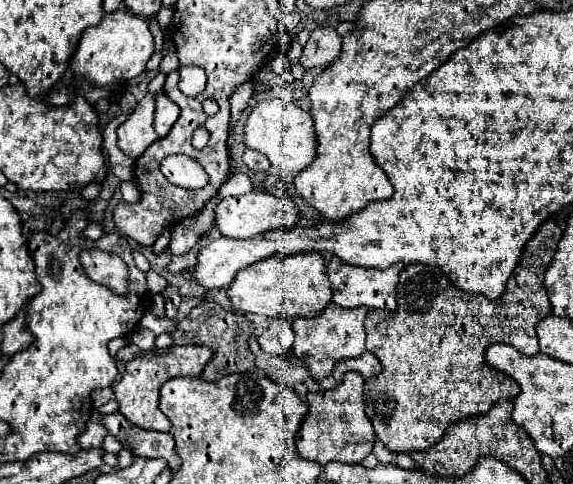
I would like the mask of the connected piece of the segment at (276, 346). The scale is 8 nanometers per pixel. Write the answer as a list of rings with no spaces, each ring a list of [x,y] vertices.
[[[288,317],[272,319],[270,327],[258,337],[258,343],[266,353],[286,355],[294,343],[292,321],[288,321]]]

